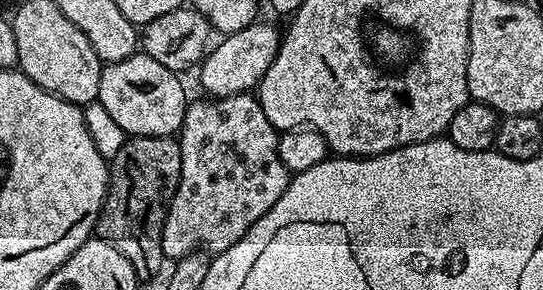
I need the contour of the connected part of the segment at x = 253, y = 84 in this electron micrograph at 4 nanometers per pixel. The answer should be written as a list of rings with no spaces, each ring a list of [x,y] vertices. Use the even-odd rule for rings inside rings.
[[[262,21],[250,23],[232,35],[223,35],[220,43],[208,50],[198,68],[199,83],[207,90],[204,92],[211,97],[254,92],[265,77],[269,65],[273,65],[273,57],[277,57],[280,38],[278,30],[275,32],[269,24]]]

